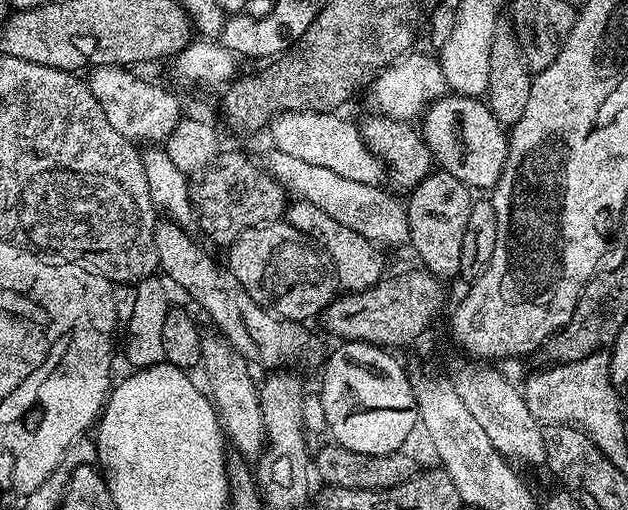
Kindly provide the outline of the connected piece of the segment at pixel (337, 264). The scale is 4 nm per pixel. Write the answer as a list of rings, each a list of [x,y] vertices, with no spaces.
[[[291,201],[284,211],[284,220],[289,226],[296,228],[298,234],[305,234],[329,258],[343,291],[373,290],[387,273],[386,262],[378,251],[381,249],[375,243],[360,236],[360,232],[352,232],[352,228],[344,228],[344,224],[332,220],[332,216],[327,216],[320,208],[316,208],[316,204]]]

